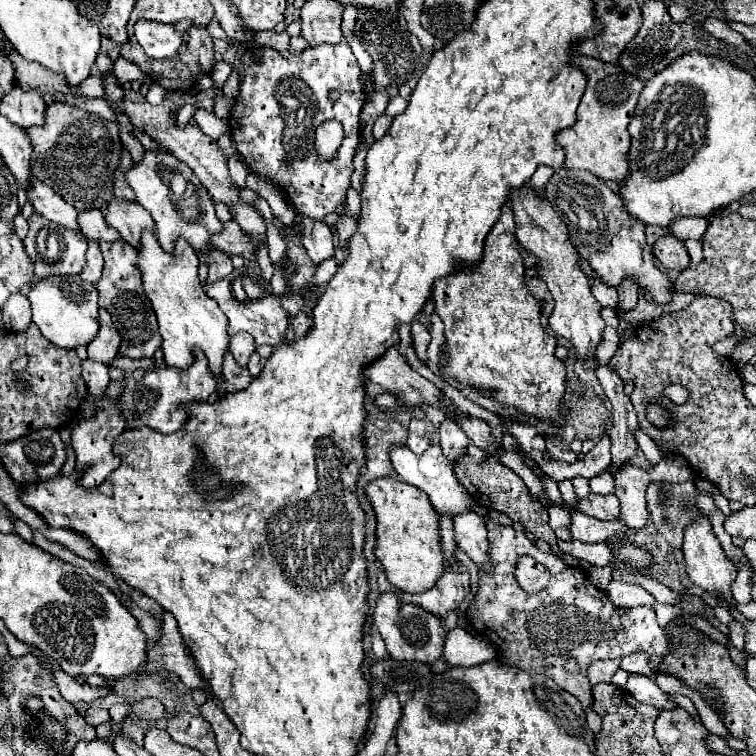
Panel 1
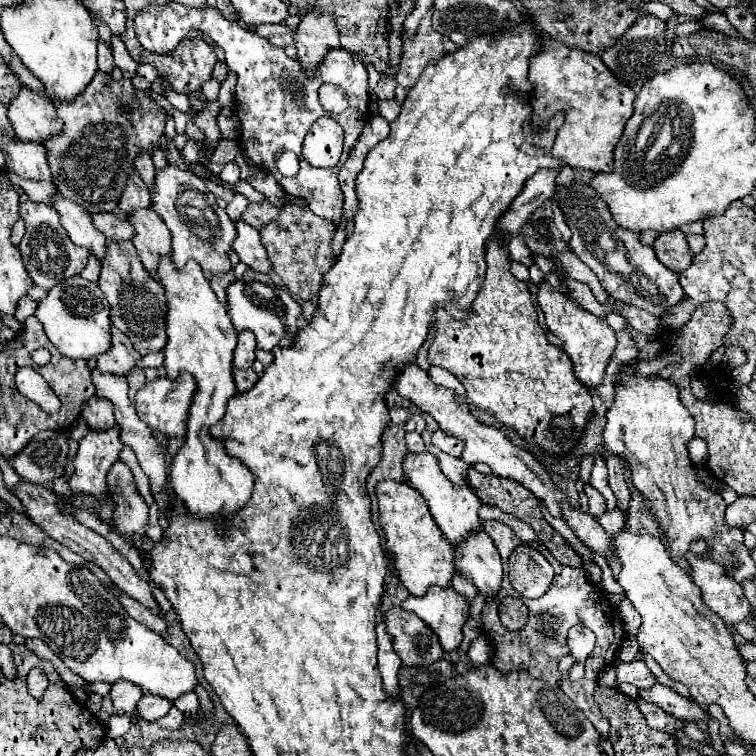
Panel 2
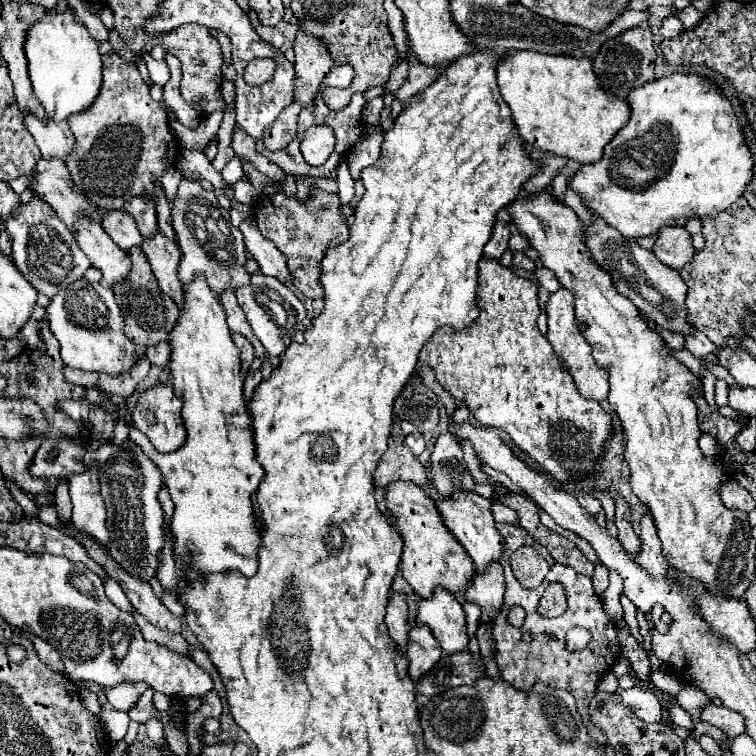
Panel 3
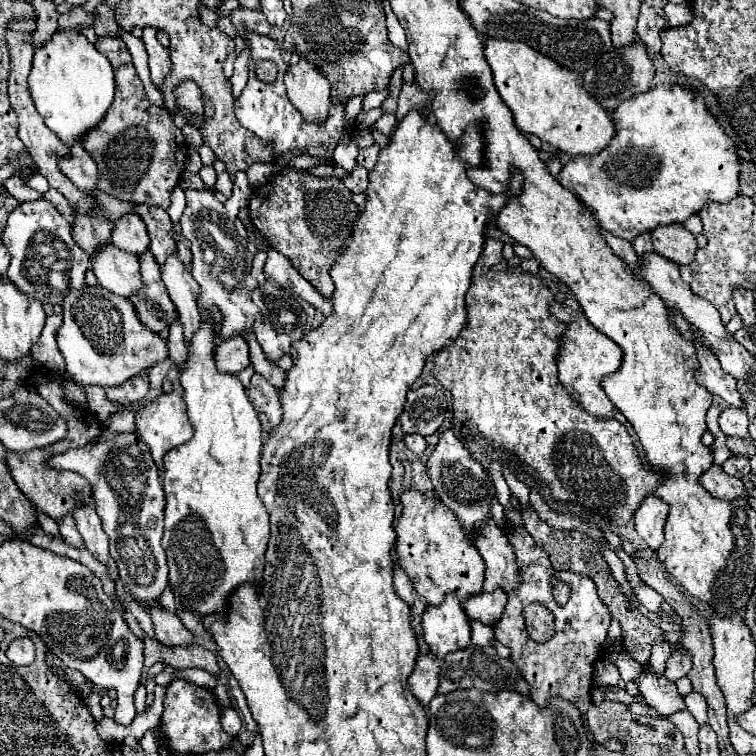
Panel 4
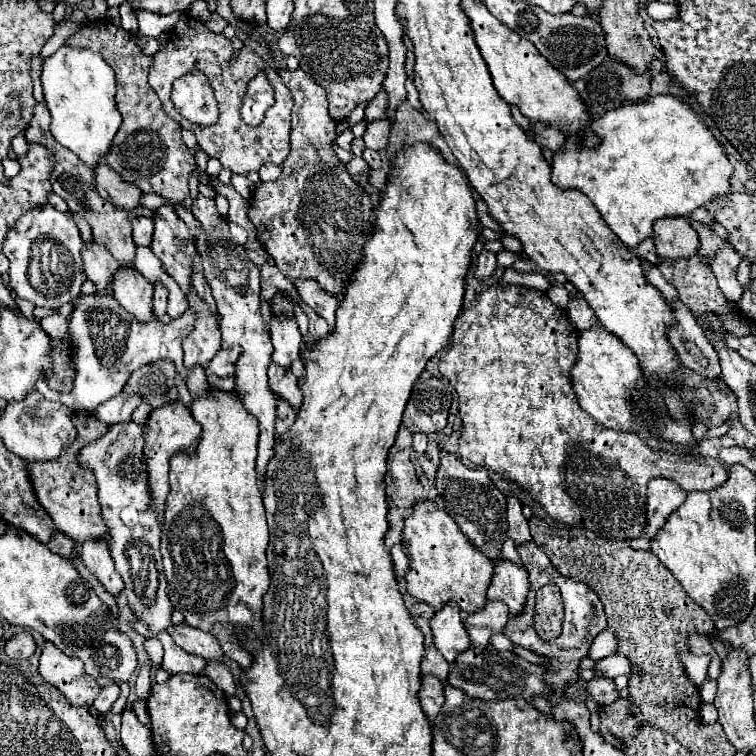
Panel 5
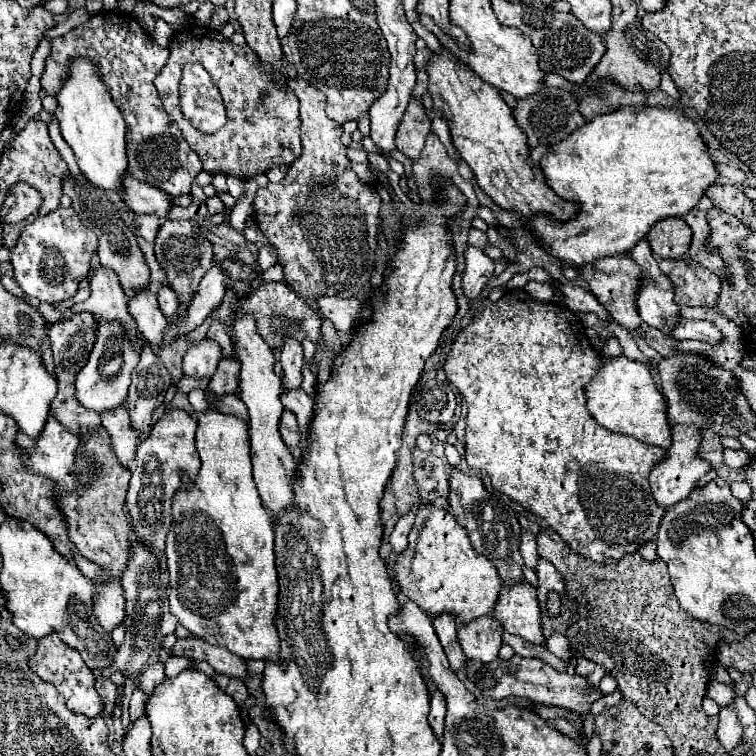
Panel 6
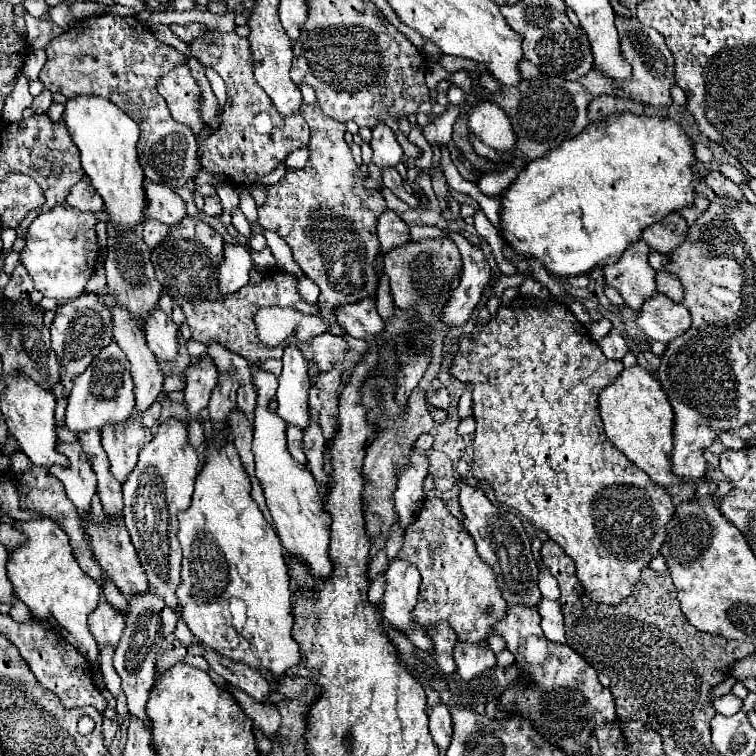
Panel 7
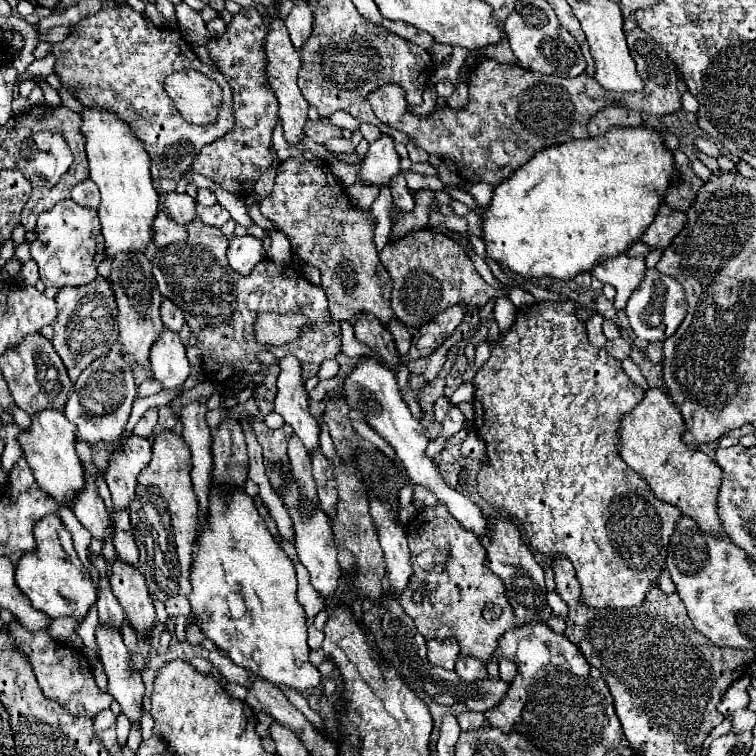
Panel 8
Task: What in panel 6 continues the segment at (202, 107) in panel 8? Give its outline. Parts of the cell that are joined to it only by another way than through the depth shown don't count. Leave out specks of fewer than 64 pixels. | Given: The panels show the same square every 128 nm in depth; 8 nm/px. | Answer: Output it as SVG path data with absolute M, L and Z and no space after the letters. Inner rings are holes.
M188 26L186 30L174 32L178 36L170 44L170 58L166 66L160 70L160 74L154 78L154 86L158 91L160 100L164 104L164 110L173 118L180 128L182 135L193 149L206 172L222 170L230 176L236 176L240 180L250 180L256 174L266 172L272 164L292 164L300 152L300 118L298 118L298 98L290 88L280 90L278 88L278 76L268 74L262 70L260 58L254 50L248 46L236 46L228 42L220 32L202 28L202 26ZM180 36L190 36L180 38ZM196 54L196 61L195 61ZM179 62L200 62L212 76L214 84L222 92L222 100L226 106L228 122L224 128L220 128L216 134L204 134L194 128L190 121L184 118L180 110L179 81L182 76L183 65ZM266 92L266 100L258 104L258 96Z

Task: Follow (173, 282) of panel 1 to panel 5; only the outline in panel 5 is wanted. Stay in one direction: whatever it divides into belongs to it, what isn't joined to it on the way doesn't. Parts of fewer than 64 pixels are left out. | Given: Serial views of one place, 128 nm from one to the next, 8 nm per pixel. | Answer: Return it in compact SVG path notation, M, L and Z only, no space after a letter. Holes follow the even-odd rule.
M210 386L210 392L198 396L190 412L202 426L200 442L194 456L178 452L170 458L170 492L166 498L164 524L162 524L162 560L168 578L168 596L176 610L184 614L186 624L204 632L212 630L216 620L232 626L250 628L260 640L262 632L262 596L270 586L266 568L268 524L262 504L262 490L256 478L256 446L258 446L258 420L246 412L236 392L222 392Z

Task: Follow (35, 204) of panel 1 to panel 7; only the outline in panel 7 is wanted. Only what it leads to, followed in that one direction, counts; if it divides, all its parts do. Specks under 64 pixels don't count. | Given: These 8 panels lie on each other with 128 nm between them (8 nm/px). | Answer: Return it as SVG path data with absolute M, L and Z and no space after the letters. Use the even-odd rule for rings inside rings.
M156 306L144 320L144 334L150 350L158 360L174 360L178 356L176 324Z

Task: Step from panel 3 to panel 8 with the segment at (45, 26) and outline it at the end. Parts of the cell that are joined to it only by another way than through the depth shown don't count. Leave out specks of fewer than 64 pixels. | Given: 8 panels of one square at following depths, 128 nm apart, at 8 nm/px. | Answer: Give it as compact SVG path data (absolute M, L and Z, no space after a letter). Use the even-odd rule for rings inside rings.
M84 108L80 116L80 132L86 138L90 180L98 186L102 196L98 216L102 222L102 236L106 240L106 256L144 250L152 242L152 220L160 206L158 192L152 186L144 144L132 132L132 128L112 112L100 108Z

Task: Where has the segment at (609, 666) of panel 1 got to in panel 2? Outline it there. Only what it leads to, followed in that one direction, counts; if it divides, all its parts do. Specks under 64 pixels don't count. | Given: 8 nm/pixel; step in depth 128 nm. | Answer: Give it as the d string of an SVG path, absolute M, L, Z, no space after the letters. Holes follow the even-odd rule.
M626 636L622 646L620 646L620 652L618 652L618 662L634 662L638 658L638 640L636 636Z

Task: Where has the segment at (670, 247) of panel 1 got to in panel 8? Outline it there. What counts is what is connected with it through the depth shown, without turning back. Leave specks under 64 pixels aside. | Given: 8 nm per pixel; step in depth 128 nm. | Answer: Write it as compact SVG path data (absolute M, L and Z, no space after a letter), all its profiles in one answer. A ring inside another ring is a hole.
M662 204L662 208L658 210L656 220L642 234L642 242L648 244L648 246L652 246L652 248L664 250L664 248L670 246L672 238L680 234L680 230L684 228L684 224L686 224L686 214L684 212L672 210L670 206Z

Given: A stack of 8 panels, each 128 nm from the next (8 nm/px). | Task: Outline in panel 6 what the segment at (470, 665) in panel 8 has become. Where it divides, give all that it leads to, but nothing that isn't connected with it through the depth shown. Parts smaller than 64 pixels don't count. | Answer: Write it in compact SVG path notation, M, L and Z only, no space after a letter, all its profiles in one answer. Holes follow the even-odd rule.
M482 616L468 624L462 624L458 630L458 640L468 660L490 662L498 656L502 646L502 622L494 616Z

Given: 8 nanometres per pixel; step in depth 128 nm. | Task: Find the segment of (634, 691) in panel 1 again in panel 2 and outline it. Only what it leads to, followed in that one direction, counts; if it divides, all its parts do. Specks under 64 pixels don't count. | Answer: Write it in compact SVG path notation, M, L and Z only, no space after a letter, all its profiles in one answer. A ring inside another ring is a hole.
M654 684L652 688L638 690L638 698L662 708L664 712L668 712L680 720L692 720L692 722L694 720L706 720L706 712L698 704L682 698L672 688L662 686L662 684Z

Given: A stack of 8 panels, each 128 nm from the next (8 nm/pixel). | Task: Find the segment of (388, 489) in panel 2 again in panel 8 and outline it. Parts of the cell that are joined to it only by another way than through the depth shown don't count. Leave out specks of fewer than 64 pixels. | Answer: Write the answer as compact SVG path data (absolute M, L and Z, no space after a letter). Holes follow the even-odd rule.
M438 502L432 508L424 508L416 514L416 518L408 524L408 548L410 548L410 562L414 564L414 580L409 582L408 590L400 596L400 604L404 608L404 612L414 620L416 630L426 638L458 638L460 644L460 652L466 656L478 656L480 660L484 660L484 664L488 664L490 656L494 654L494 650L498 648L498 638L510 630L514 626L514 612L512 606L504 594L504 584L502 580L490 572L490 568L486 568L484 558L486 558L486 550L480 544L480 540L466 528L462 528L458 524L458 520L454 520L446 508L444 502ZM420 586L424 588L422 592L422 602L416 604L412 600L414 590Z

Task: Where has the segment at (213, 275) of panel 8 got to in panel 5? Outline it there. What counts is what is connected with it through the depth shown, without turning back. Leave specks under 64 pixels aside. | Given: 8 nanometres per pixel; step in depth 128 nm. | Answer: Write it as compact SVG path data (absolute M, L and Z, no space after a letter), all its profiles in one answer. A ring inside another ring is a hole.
M164 204L154 214L154 236L150 250L162 260L164 272L176 280L182 292L190 290L192 258L198 254L194 240L186 240L186 224ZM280 294L274 296L272 308L274 308L274 312L284 312L284 314L290 314L290 316L292 316L292 312L294 312L294 306L288 302L288 298L284 298L284 296L280 296Z

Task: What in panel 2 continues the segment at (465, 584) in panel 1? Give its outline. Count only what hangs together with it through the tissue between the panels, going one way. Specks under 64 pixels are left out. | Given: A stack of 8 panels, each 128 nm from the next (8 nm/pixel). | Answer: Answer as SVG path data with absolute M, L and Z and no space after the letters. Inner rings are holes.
M430 586L424 596L408 596L402 602L402 608L420 616L438 634L440 644L446 652L458 650L470 604L452 586Z

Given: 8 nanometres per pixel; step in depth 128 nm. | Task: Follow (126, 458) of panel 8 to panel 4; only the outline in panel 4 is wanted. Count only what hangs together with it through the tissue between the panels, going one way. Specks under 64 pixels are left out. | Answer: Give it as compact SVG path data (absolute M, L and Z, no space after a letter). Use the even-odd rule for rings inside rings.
M138 374L138 376L132 376L130 380L126 380L126 384L118 386L118 388L106 388L106 394L110 400L120 402L120 404L136 404L146 396L148 384L150 384L148 374Z

